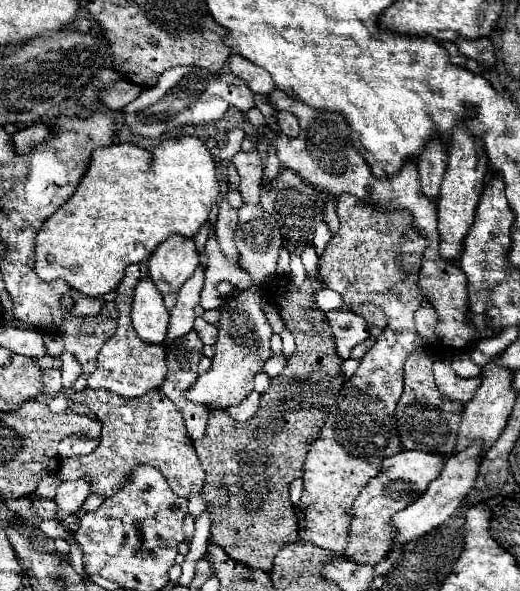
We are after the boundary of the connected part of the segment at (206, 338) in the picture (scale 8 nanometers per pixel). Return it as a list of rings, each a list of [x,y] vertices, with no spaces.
[[[196,317],[196,321],[194,321],[194,331],[196,331],[198,337],[202,339],[202,343],[206,343],[206,345],[214,345],[214,343],[216,343],[216,337],[218,337],[216,325],[206,323],[202,317]]]

